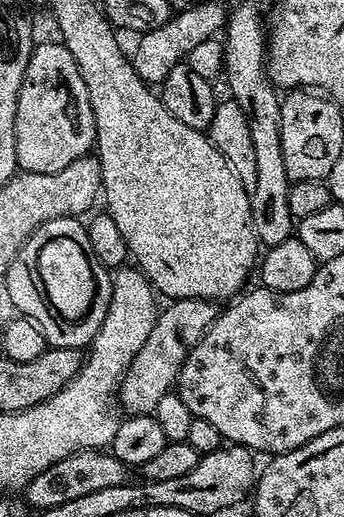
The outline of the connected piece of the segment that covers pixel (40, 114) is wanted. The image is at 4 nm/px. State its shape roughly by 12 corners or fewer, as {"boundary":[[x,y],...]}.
{"boundary":[[59,40],[33,45],[17,167],[62,172],[93,149],[90,96]]}

